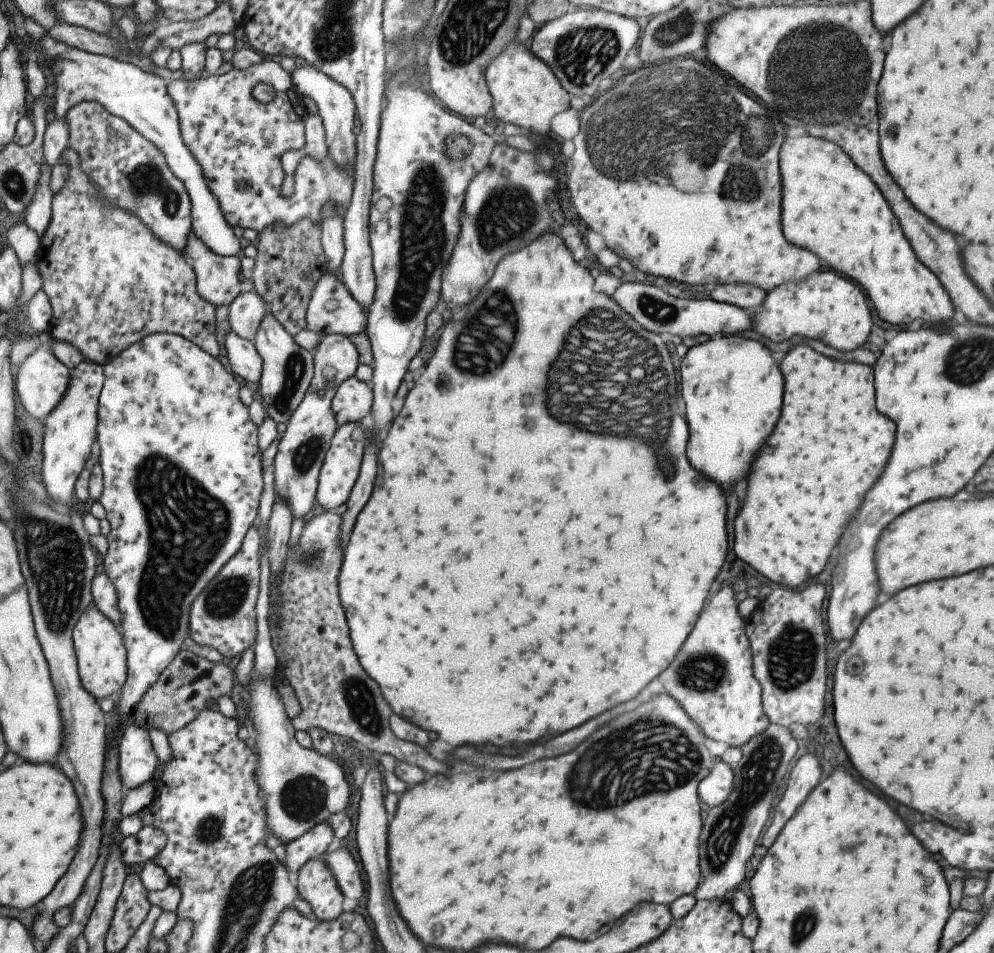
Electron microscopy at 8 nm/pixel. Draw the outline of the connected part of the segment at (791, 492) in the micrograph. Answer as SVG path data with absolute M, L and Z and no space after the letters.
M801 344L785 353L779 370L783 376L781 416L767 448L759 452L751 472L751 488L747 484L743 506L733 519L733 551L767 580L797 588L823 570L841 530L859 512L865 490L881 476L895 438L895 426L873 406L871 366L833 360Z

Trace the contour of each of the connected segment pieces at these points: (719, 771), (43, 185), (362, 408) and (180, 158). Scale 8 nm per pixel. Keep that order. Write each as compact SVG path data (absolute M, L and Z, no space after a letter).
M723 761L712 765L709 776L703 778L697 786L699 798L709 806L719 806L721 802L725 802L725 798L729 796L729 792L733 788L733 771L732 767Z
M43 159L39 164L39 182L35 186L35 192L31 196L31 202L25 208L24 223L29 226L31 230L35 231L38 238L43 236L49 222L50 208L52 201L52 193L49 189L49 180L51 176L51 166L45 164Z
M355 375L343 380L330 402L331 412L338 425L348 422L366 422L371 412L370 384L359 382Z
M44 33L39 40L34 44L30 42L29 48L33 47L33 54L37 55L40 60L40 66L42 70L51 70L53 72L53 84L55 84L55 106L54 106L54 118L63 118L69 108L73 108L75 104L79 102L96 102L100 104L107 112L110 112L113 116L122 118L127 121L127 124L131 125L143 138L147 138L151 144L155 144L155 148L161 152L167 164L168 168L177 176L183 186L187 190L187 196L189 196L190 212L191 212L191 230L195 234L197 240L201 240L209 252L217 254L217 256L241 256L241 246L239 246L239 239L233 234L232 227L227 226L227 221L223 218L223 213L219 210L218 200L215 200L215 196L211 194L209 186L207 186L207 180L203 178L203 172L197 164L197 160L191 156L189 148L186 144L183 144L182 136L179 136L179 125L177 112L173 108L173 102L171 97L167 94L166 81L163 81L161 77L155 73L149 72L135 67L131 62L123 60L117 60L109 58L109 56L97 56L91 54L73 46L67 46L67 44L61 44L59 40L51 40L49 34Z

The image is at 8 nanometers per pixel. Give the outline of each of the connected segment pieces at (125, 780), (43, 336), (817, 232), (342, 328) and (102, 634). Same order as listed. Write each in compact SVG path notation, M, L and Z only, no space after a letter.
M129 722L117 745L117 768L123 788L139 788L153 780L156 758L145 728Z
M48 332L41 333L38 338L39 346L18 364L13 385L15 383L15 392L17 392L21 408L27 414L31 414L32 418L43 420L55 408L55 404L59 404L59 400L63 398L71 369L63 366L51 354L51 336Z
M785 136L779 150L779 170L783 184L781 198L781 226L787 240L799 248L809 248L827 268L837 270L863 288L871 300L877 316L891 326L909 326L915 318L921 318L925 326L945 326L953 316L953 306L939 280L915 258L895 216L883 200L869 175L853 166L842 148L824 138L789 138Z
M323 270L321 278L317 284L311 288L306 306L306 329L317 334L341 334L341 336L351 336L358 332L365 331L366 318L363 308L355 304L351 294L340 276L333 276L327 270Z
M89 604L88 607L81 612L77 622L72 628L72 645L76 658L78 677L83 688L97 700L106 698L107 696L114 698L119 693L119 690L121 690L127 674L126 648L118 627L111 624L111 621L107 620L107 617L103 616L103 613L99 612L99 609L95 608L93 604Z

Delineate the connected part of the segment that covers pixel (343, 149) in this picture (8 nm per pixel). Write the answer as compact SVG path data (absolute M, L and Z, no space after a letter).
M307 63L303 64L301 68L295 68L290 77L292 86L299 96L311 98L317 106L317 114L323 124L326 149L331 160L341 168L349 168L351 178L353 178L355 176L355 135L352 128L355 124L353 122L355 120L355 103L351 94L341 84L335 84L335 80L321 74L319 70L315 70Z

